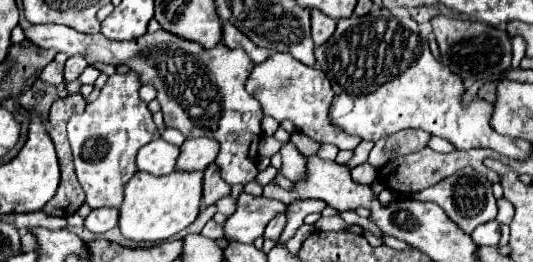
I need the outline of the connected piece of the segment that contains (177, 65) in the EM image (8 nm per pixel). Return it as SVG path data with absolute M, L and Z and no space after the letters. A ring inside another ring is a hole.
M56 24L30 26L24 32L34 44L64 52L68 56L80 54L88 64L102 62L118 66L118 60L122 60L132 68L132 72L138 74L140 84L152 84L156 88L156 100L162 106L164 124L168 128L180 130L184 138L214 138L220 144L216 166L222 178L228 184L250 180L250 168L254 166L254 156L258 154L260 142L260 120L264 114L258 100L244 90L246 78L254 68L254 62L250 62L246 52L226 48L224 44L216 44L214 48L206 50L202 44L192 44L192 40L182 40L180 36L174 36L162 28L154 34L146 32L138 40L126 42L110 42L100 32L80 34L68 26Z

